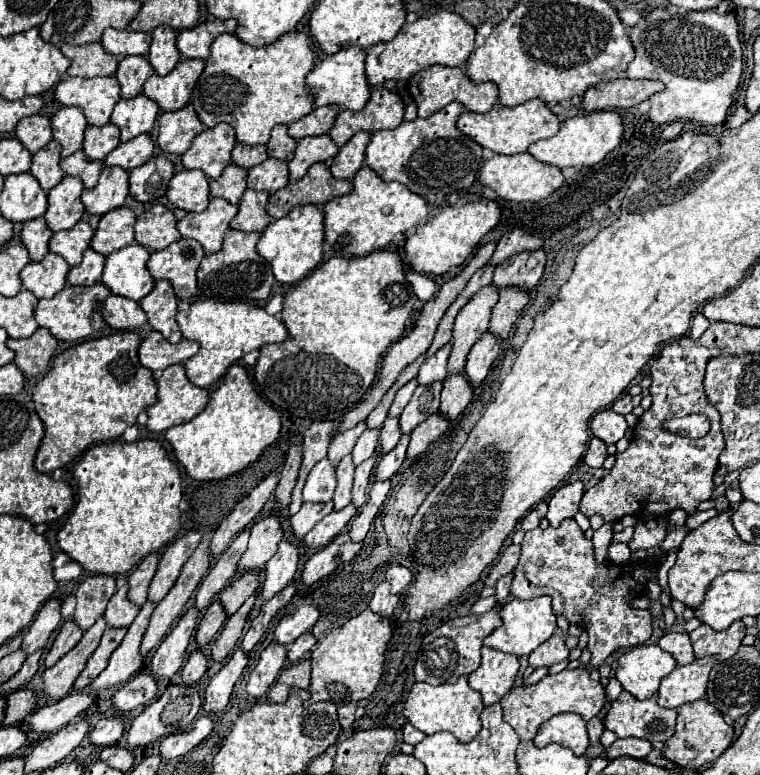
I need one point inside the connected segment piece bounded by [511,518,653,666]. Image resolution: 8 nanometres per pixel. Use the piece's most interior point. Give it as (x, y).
(558, 562)

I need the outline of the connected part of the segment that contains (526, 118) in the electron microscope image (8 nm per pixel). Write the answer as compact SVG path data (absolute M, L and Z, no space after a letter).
M527 100L515 108L505 108L501 104L495 104L491 112L485 112L485 114L463 112L457 120L457 128L463 134L467 134L479 146L489 148L497 154L527 152L529 144L555 136L559 130L559 124L561 124L559 118L545 106L543 100Z

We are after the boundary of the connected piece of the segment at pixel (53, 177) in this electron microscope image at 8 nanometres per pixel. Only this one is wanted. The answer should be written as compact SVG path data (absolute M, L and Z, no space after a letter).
M51 140L45 148L33 154L33 164L29 174L37 178L43 190L51 190L65 176L63 170L59 168L59 158L61 158L61 146L55 140Z

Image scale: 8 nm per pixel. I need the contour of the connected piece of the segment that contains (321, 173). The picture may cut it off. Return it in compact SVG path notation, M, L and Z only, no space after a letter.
M319 162L319 164L313 164L301 180L287 184L279 192L273 192L267 202L267 214L271 218L281 218L293 206L301 206L301 204L323 206L335 196L349 194L351 188L353 186L349 180L333 178L329 172L329 166Z

